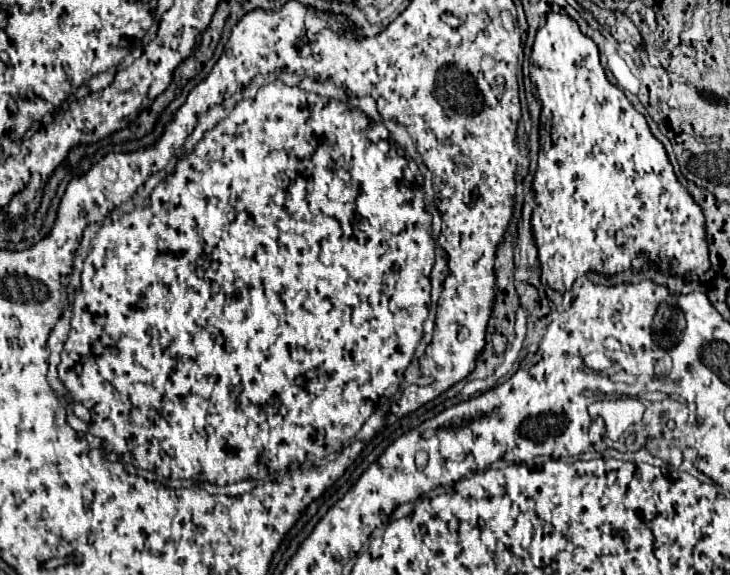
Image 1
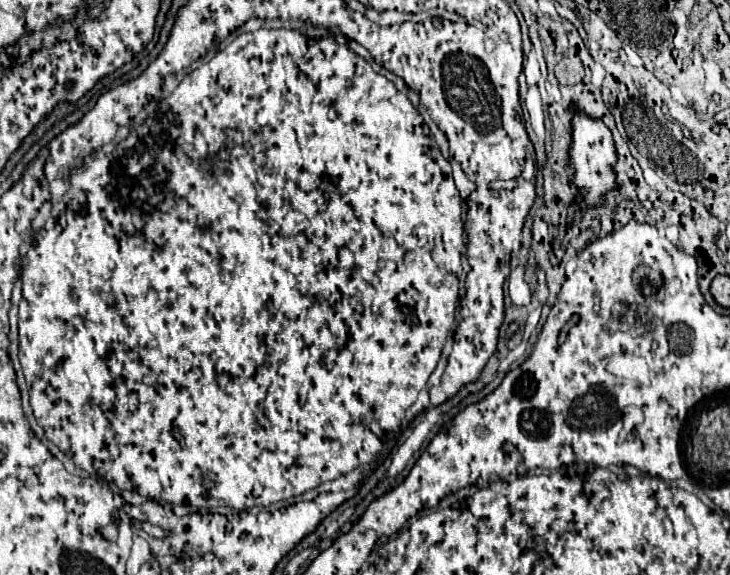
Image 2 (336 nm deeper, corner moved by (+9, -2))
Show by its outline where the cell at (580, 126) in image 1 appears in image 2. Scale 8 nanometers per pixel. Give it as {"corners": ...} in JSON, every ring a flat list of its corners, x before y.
{"corners":[[586,114,574,116,570,160,572,160,574,170,576,170,574,184,580,188,580,198,578,198,580,208,594,206,596,202,600,202,600,196,604,192,608,192,608,190,612,190,612,186,616,186,616,178,612,172,612,166,616,162,616,148,614,148,612,132,600,120,592,120]]}

